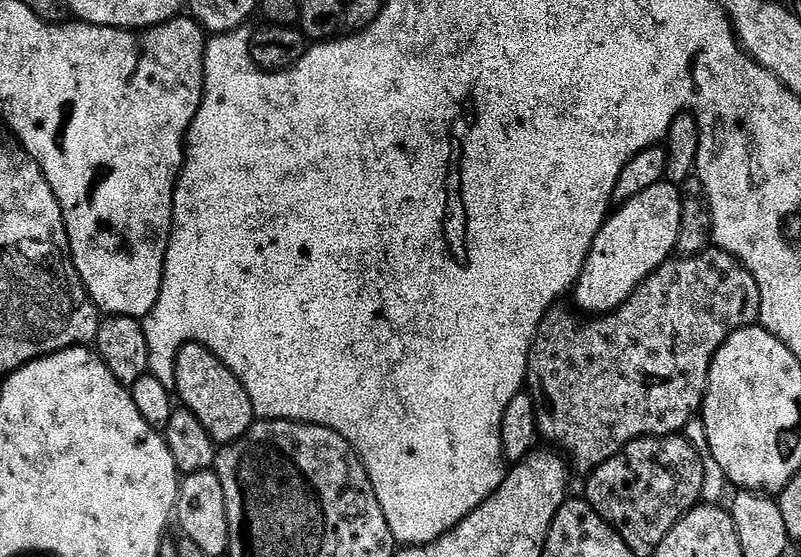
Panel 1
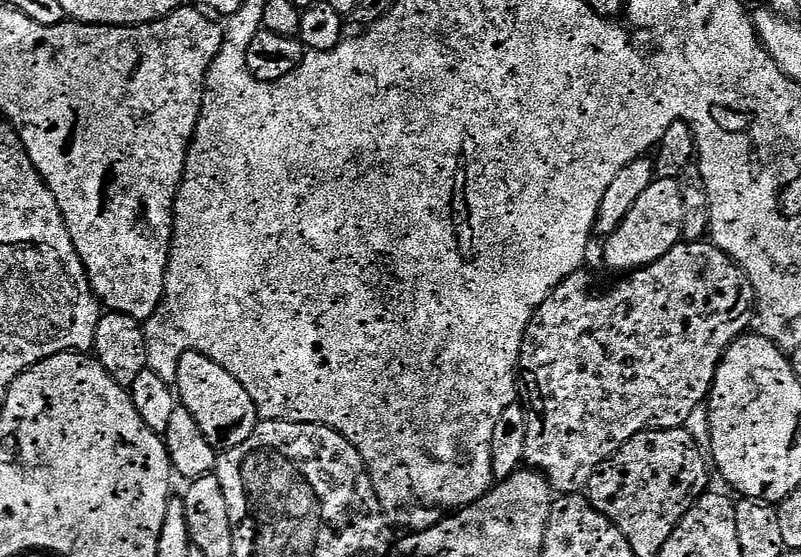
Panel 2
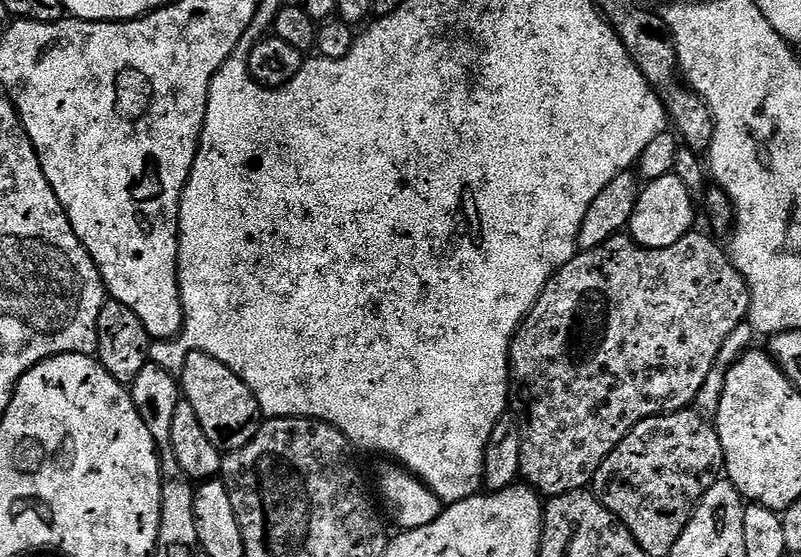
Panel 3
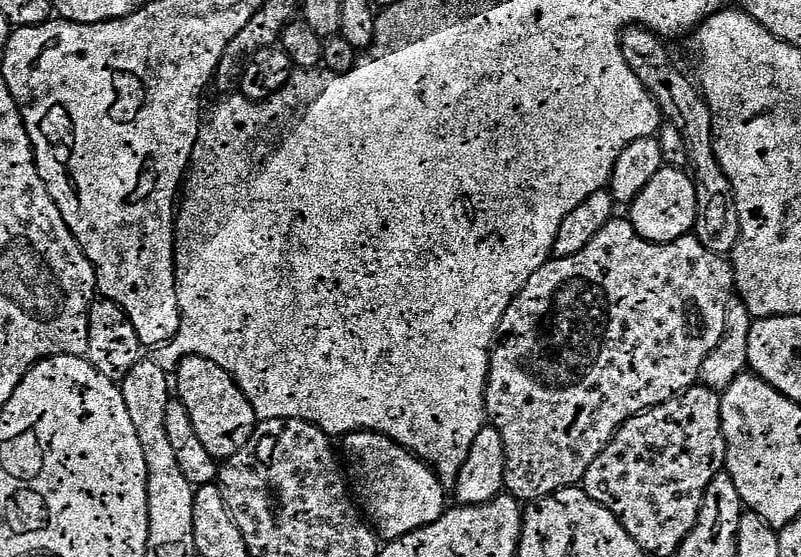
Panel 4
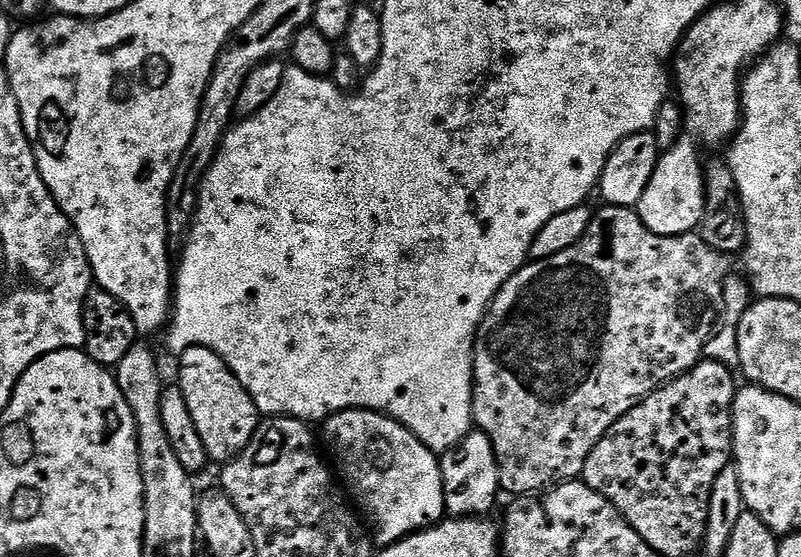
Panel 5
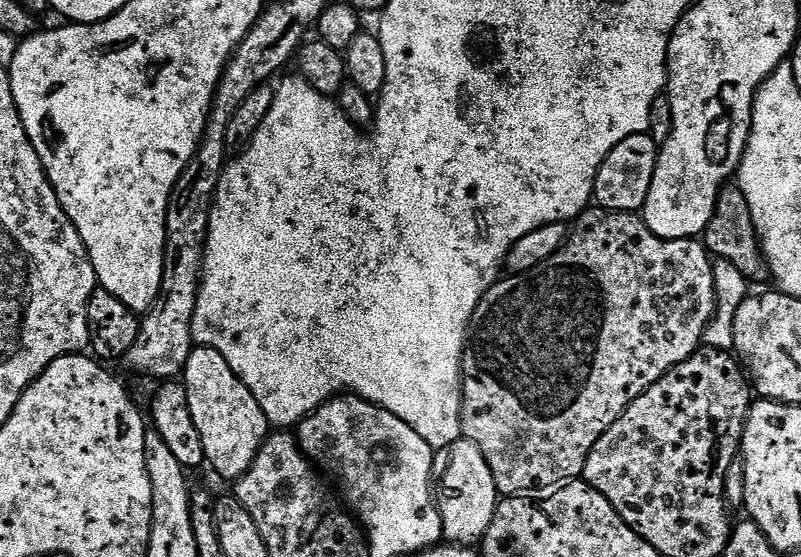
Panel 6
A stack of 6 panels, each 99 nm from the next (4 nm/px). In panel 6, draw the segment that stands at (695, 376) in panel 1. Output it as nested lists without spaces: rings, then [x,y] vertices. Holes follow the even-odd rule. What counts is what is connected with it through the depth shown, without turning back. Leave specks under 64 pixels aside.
[[[633,218],[618,226],[622,238],[622,256],[618,260],[620,272],[616,275],[606,275],[604,285],[607,289],[608,314],[588,314],[588,310],[576,300],[576,286],[568,282],[566,270],[560,270],[556,264],[547,264],[545,261],[529,268],[527,272],[508,274],[496,281],[492,288],[479,300],[470,313],[470,332],[467,337],[462,357],[462,383],[460,386],[460,430],[463,439],[474,442],[482,454],[484,461],[490,466],[492,477],[496,479],[497,489],[504,494],[532,494],[535,488],[552,490],[565,482],[571,482],[584,471],[584,463],[600,434],[609,428],[619,416],[628,408],[634,398],[638,398],[658,378],[662,378],[674,366],[686,362],[701,347],[700,339],[708,328],[708,319],[716,312],[716,287],[712,266],[713,257],[699,239],[690,240],[663,240],[658,238],[644,224],[643,219]],[[540,456],[544,456],[544,474],[540,474]]]

